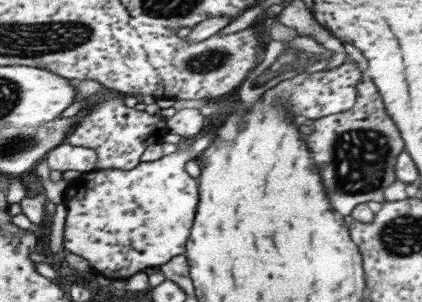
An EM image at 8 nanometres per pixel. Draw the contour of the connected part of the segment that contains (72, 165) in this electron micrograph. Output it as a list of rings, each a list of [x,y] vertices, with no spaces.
[[[66,142],[46,153],[46,163],[50,170],[66,172],[86,172],[93,170],[96,153],[91,148],[72,146]]]

